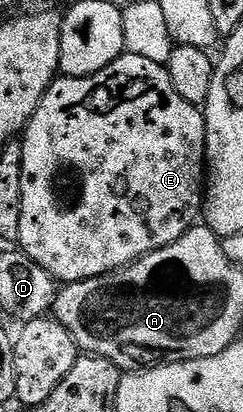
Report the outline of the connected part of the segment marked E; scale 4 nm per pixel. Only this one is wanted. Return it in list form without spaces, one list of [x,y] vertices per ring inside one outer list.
[[[125,52],[120,58],[113,60],[113,64],[87,78],[56,77],[21,134],[23,167],[21,168],[21,228],[18,249],[26,254],[29,260],[45,268],[45,272],[49,272],[60,283],[66,284],[120,270],[122,266],[136,262],[138,258],[143,258],[149,252],[173,244],[201,218],[207,160],[206,123],[202,109],[189,104],[189,100],[184,100],[177,93],[177,88],[173,88],[173,80],[166,69],[153,60],[145,60],[145,56],[140,54]]]

